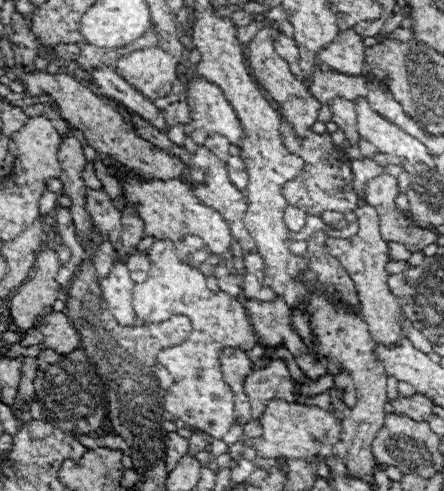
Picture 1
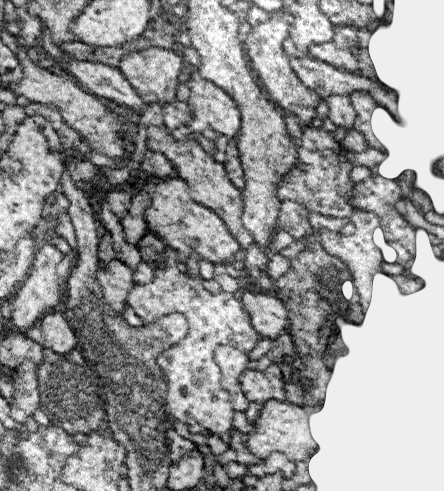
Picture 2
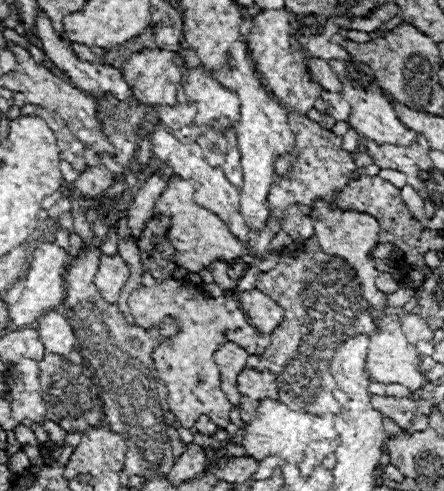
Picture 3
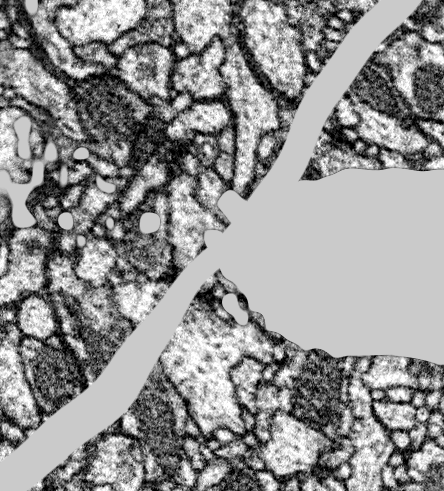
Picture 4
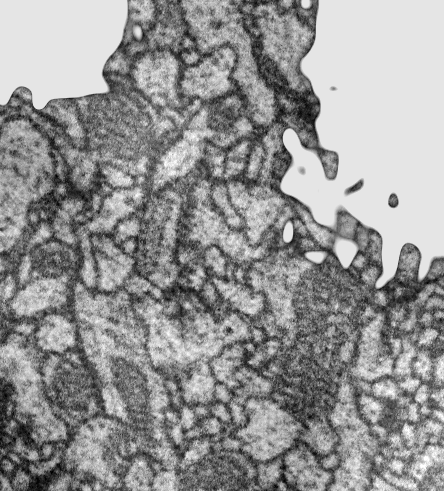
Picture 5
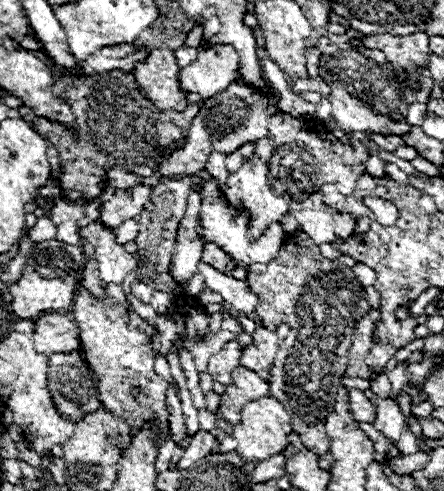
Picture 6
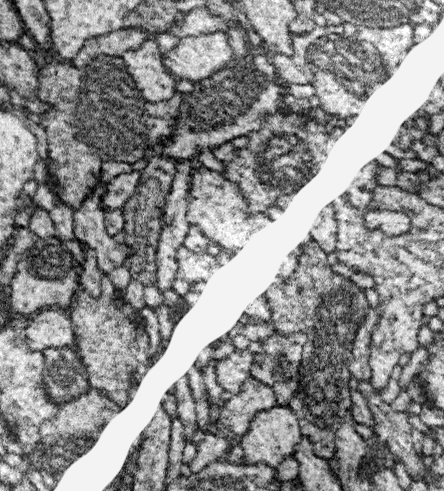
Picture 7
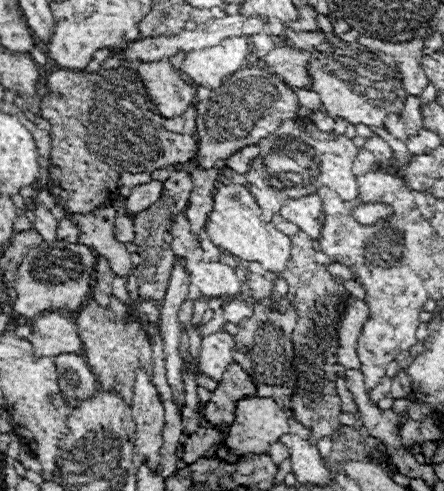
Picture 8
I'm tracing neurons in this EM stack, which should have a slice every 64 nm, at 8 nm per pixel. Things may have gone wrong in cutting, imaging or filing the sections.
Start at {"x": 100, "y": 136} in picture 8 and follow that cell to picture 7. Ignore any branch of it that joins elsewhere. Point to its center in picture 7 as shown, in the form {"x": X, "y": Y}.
{"x": 95, "y": 118}

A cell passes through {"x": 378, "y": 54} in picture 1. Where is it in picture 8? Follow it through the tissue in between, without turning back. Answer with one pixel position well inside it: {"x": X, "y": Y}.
{"x": 408, "y": 56}

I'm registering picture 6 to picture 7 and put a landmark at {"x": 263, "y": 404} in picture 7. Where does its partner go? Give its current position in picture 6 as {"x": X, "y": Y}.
{"x": 250, "y": 393}

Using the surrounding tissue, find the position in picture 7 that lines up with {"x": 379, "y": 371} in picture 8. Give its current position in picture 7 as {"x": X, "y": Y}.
{"x": 385, "y": 376}

